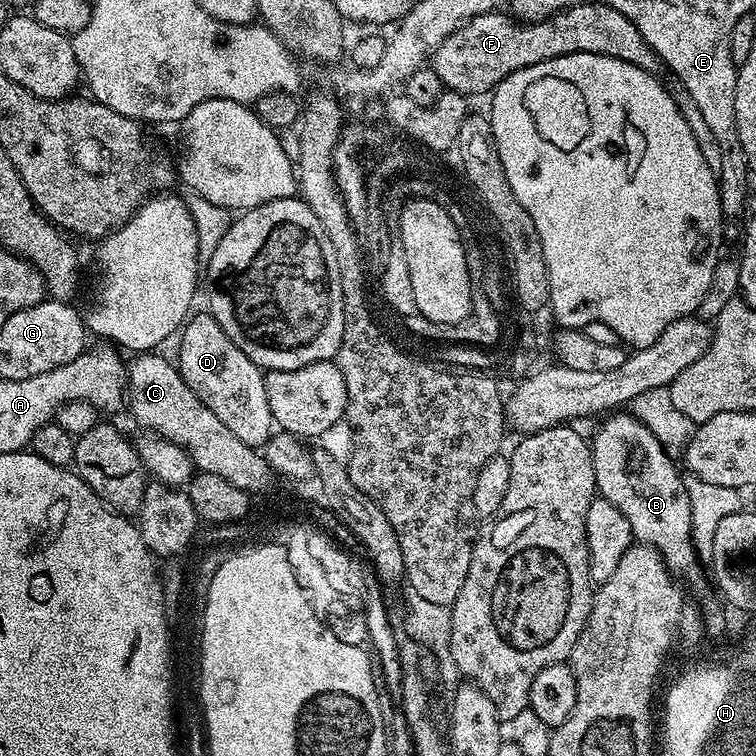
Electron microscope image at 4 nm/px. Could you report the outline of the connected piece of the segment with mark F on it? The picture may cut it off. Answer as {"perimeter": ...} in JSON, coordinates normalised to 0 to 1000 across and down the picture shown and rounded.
{"perimeter":[[[769,3],[758,11],[743,11],[721,26],[684,29],[676,20],[657,13],[630,21],[604,42],[595,45],[569,75],[569,87],[585,103],[589,118],[608,122],[616,130],[649,123],[656,112],[696,87],[722,82],[761,69],[796,71],[833,82],[849,93],[866,97],[870,90],[868,67],[849,50],[844,34],[817,19],[803,3]]]}

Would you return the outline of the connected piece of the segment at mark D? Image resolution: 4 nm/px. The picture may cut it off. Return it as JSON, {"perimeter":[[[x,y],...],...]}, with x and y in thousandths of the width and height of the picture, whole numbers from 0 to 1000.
{"perimeter":[[[255,417],[237,440],[238,497],[246,505],[249,519],[262,521],[265,530],[308,571],[315,585],[340,595],[348,594],[362,573],[349,492],[335,476],[325,474],[310,452],[304,452],[299,437],[288,431],[282,418],[269,417]]]}

